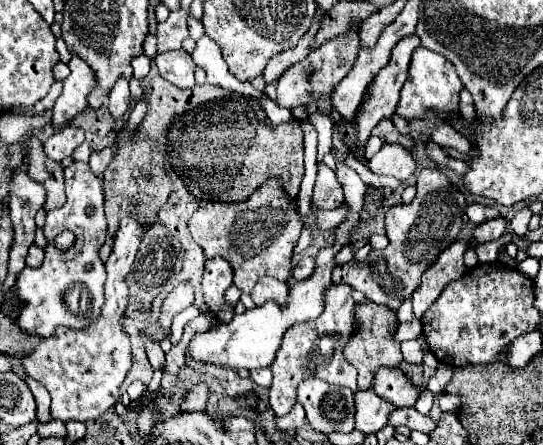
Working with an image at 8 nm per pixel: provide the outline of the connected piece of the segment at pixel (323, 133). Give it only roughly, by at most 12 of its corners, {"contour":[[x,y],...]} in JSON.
{"contour":[[319,111],[307,119],[318,132],[317,162],[322,162],[332,144],[333,118],[340,114],[330,115]]}

